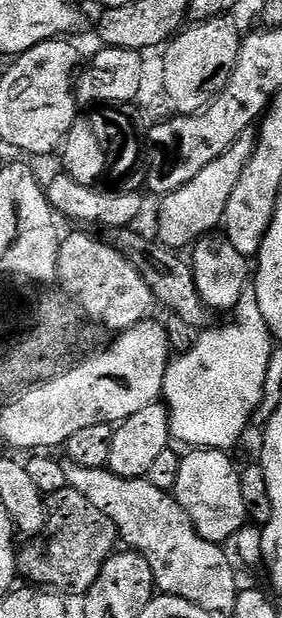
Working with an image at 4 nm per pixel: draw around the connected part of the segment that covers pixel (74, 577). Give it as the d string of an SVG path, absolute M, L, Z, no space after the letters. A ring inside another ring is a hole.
M70 488L46 495L45 511L39 534L28 541L31 543L24 550L22 547L18 551L18 573L22 577L24 574L31 581L28 583L39 588L72 590L78 596L86 595L87 589L97 580L105 560L116 553L117 531L113 520L109 520L101 508L93 508L81 492Z

